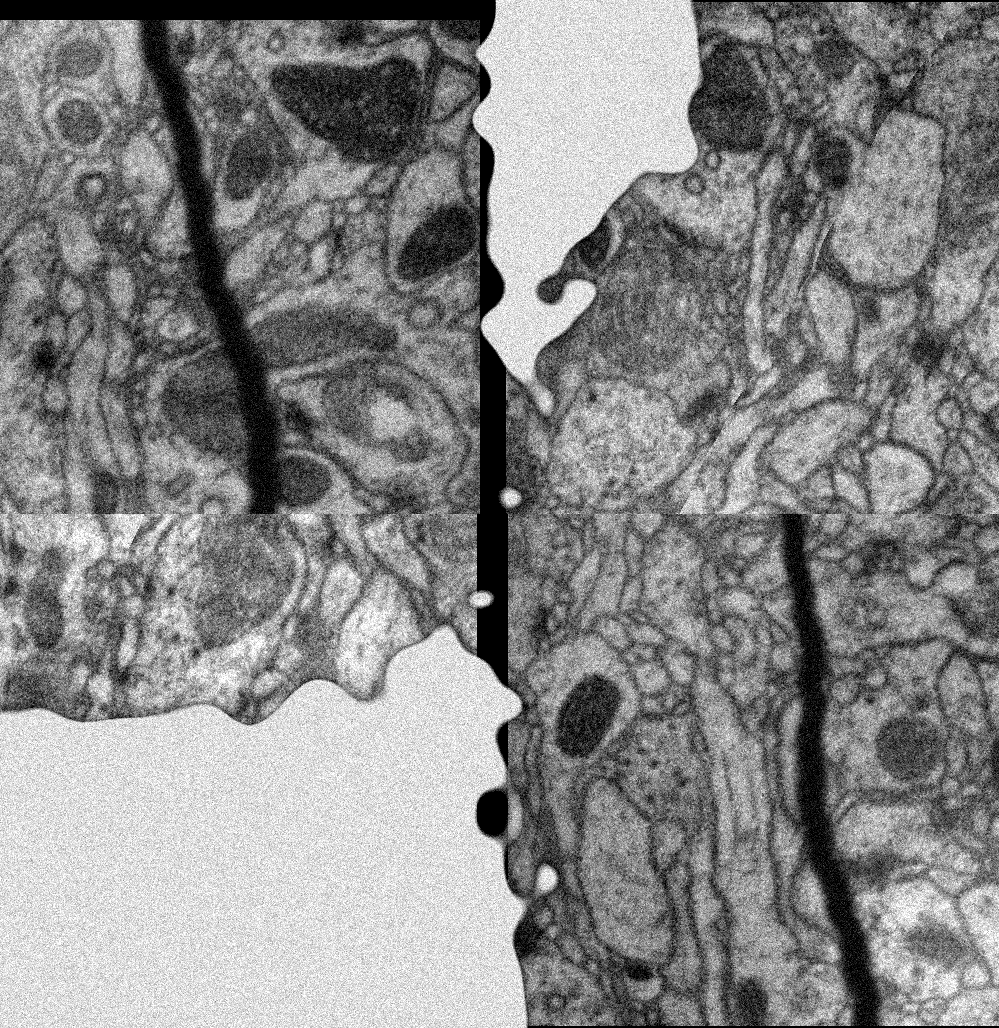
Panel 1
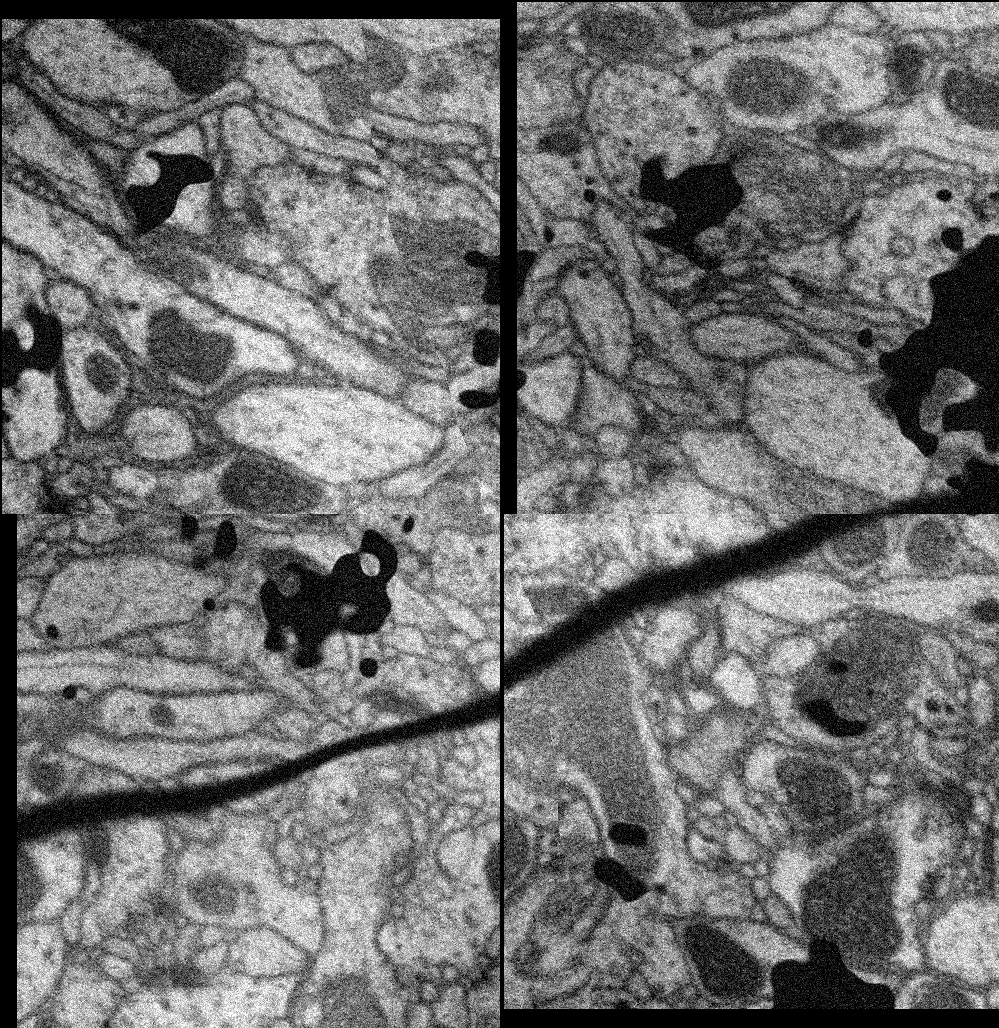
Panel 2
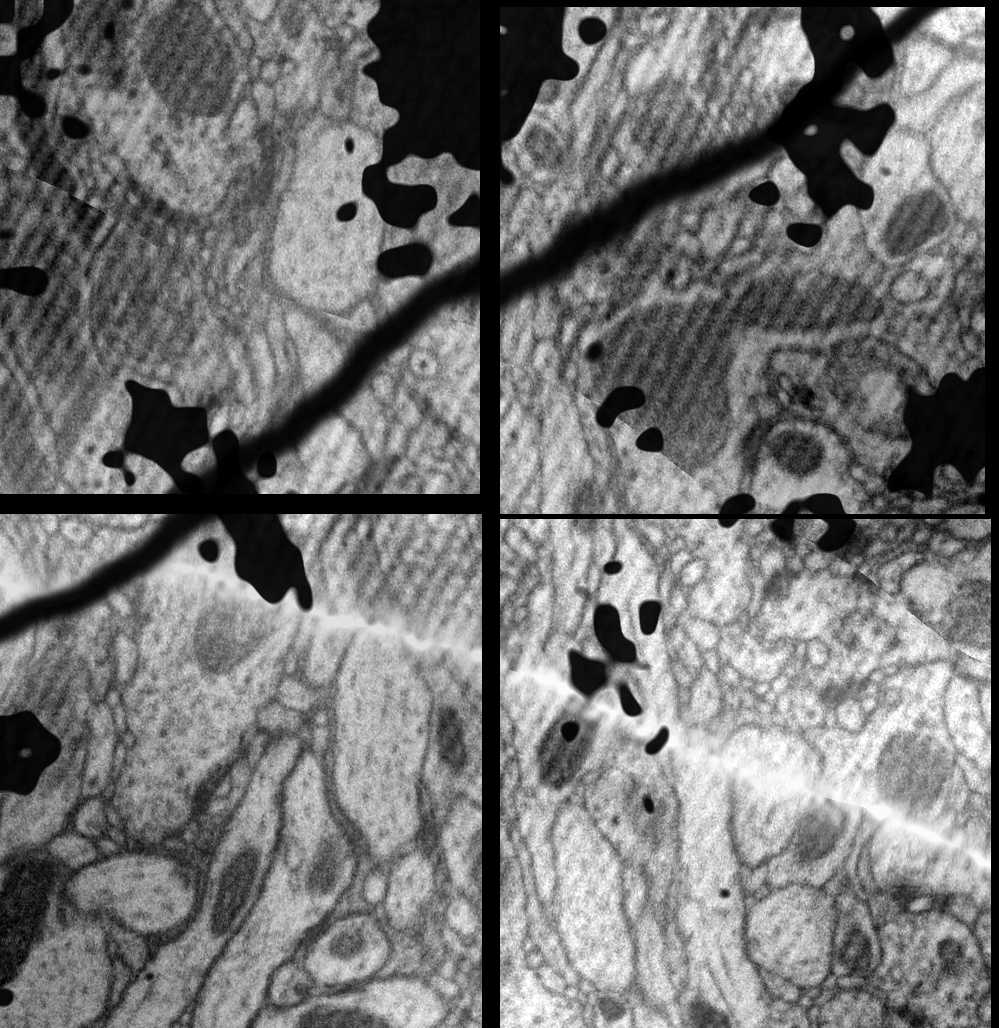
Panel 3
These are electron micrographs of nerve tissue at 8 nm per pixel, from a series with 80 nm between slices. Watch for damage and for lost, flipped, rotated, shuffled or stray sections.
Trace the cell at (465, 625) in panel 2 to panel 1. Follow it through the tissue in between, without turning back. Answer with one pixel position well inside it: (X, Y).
(581, 584)

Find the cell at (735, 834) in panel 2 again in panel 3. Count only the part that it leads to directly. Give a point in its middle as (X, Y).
(785, 177)

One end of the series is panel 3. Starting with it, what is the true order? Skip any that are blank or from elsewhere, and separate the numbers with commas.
3, 1, 2

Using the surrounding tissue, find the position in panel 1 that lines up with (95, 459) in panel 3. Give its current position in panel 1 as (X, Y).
(587, 467)

